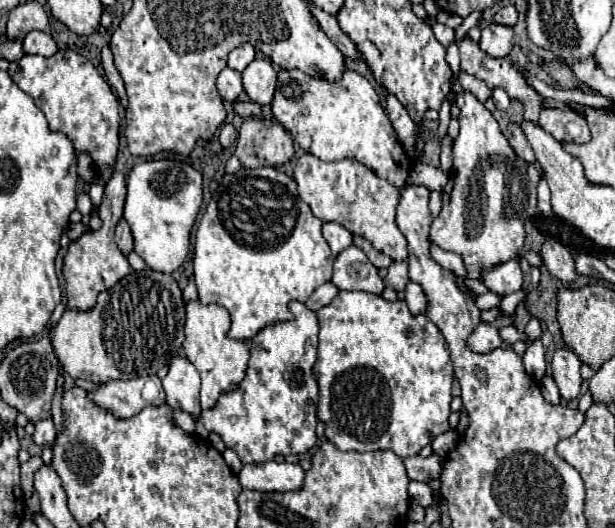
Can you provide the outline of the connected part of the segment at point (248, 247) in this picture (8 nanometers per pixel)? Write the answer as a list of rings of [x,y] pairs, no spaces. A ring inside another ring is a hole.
[[[241,168],[237,174],[225,174],[197,226],[193,274],[199,302],[219,304],[231,314],[229,338],[249,342],[259,330],[293,320],[287,304],[291,300],[307,302],[317,286],[331,280],[335,258],[321,234],[321,226],[323,222],[301,202],[297,182],[285,172],[277,168]]]

